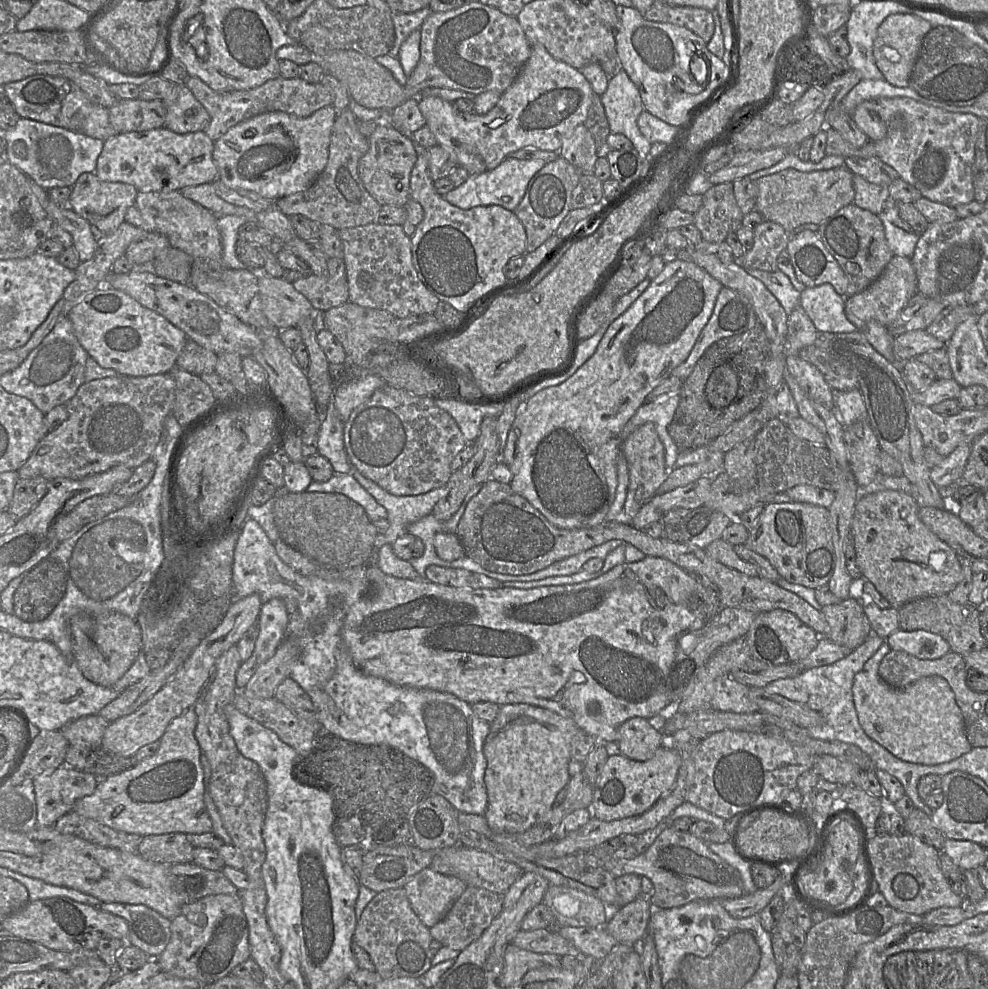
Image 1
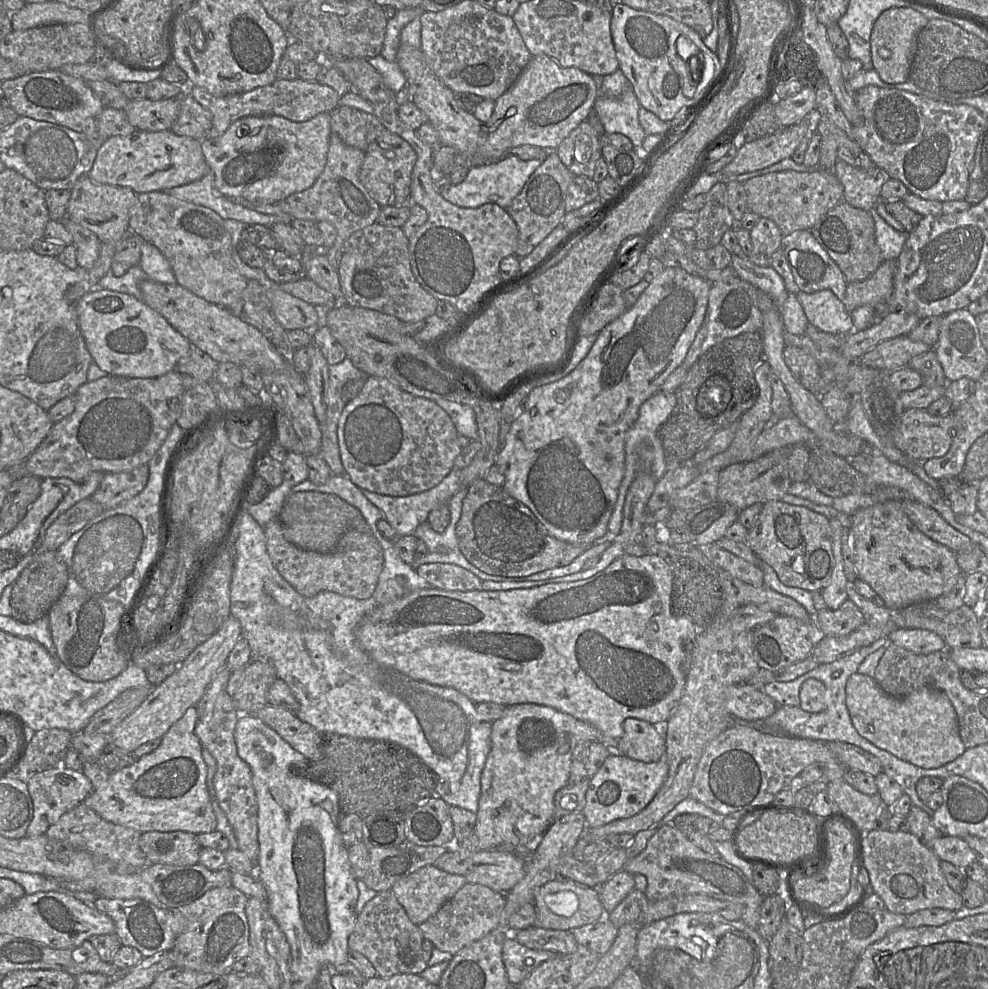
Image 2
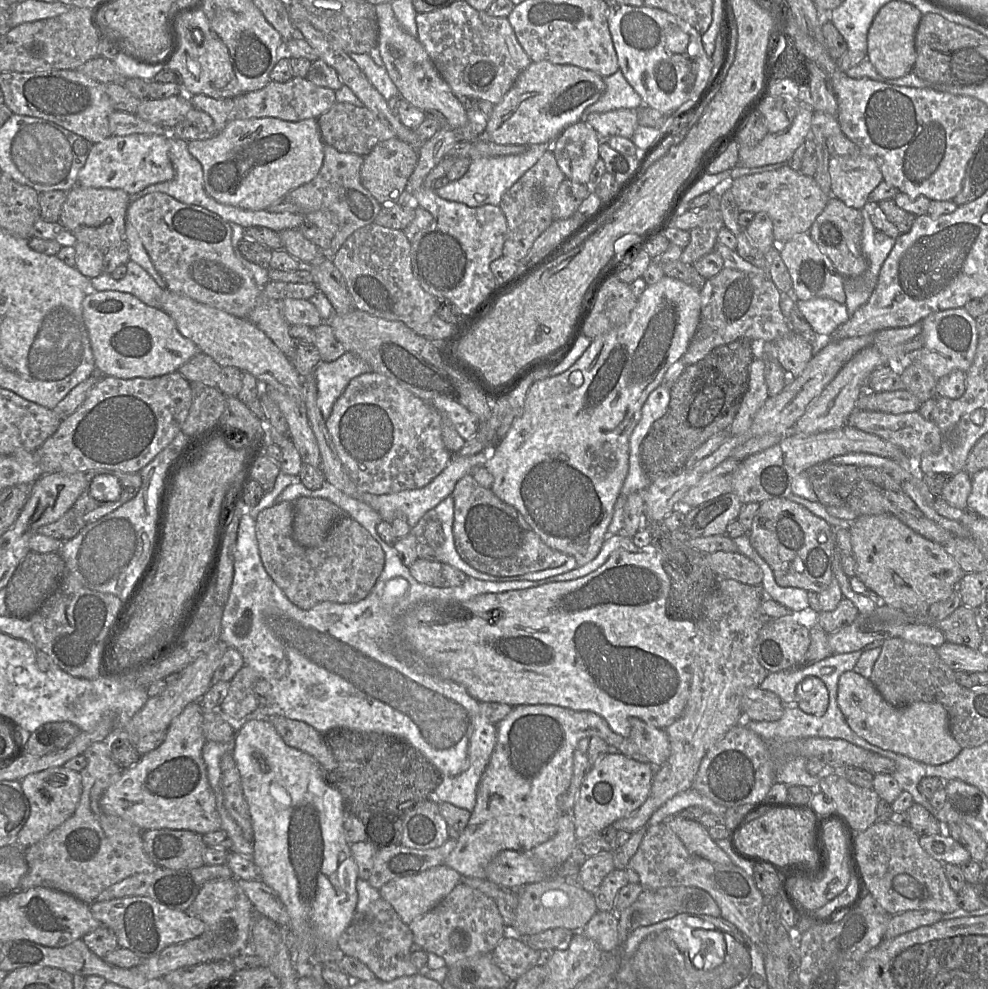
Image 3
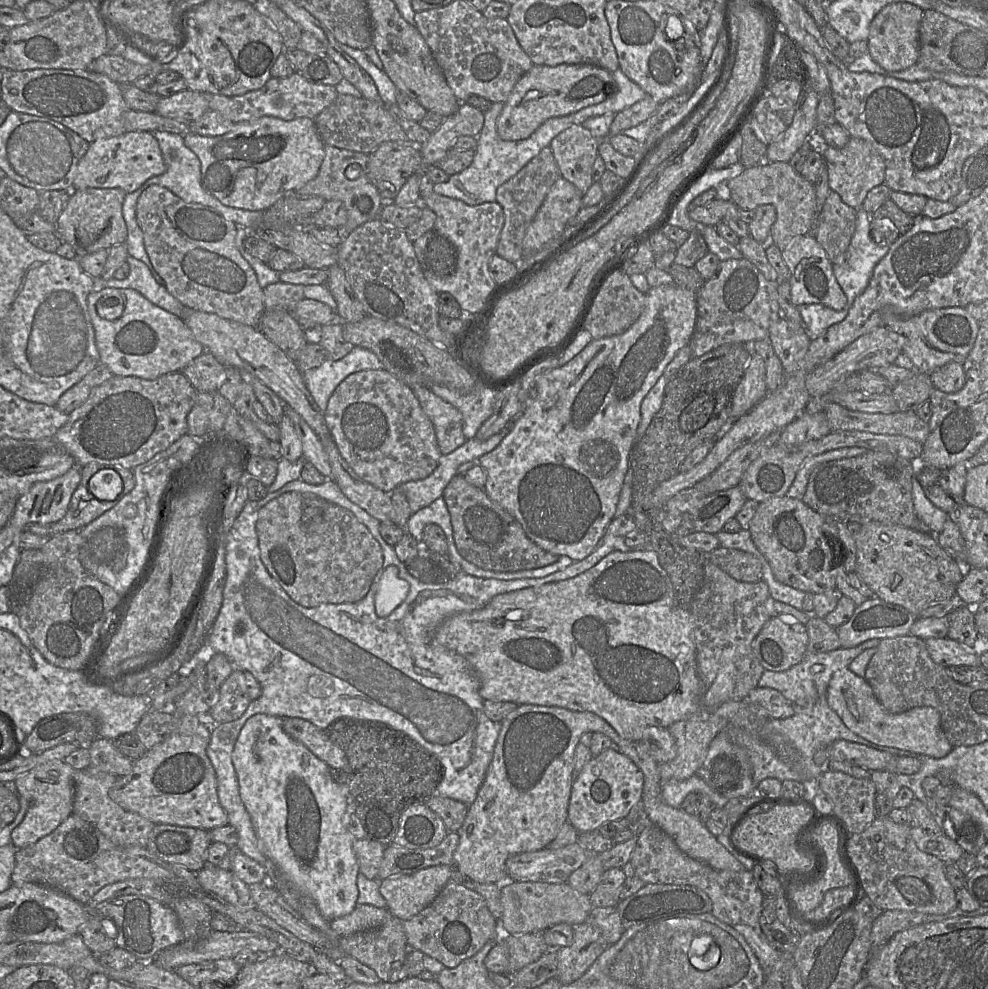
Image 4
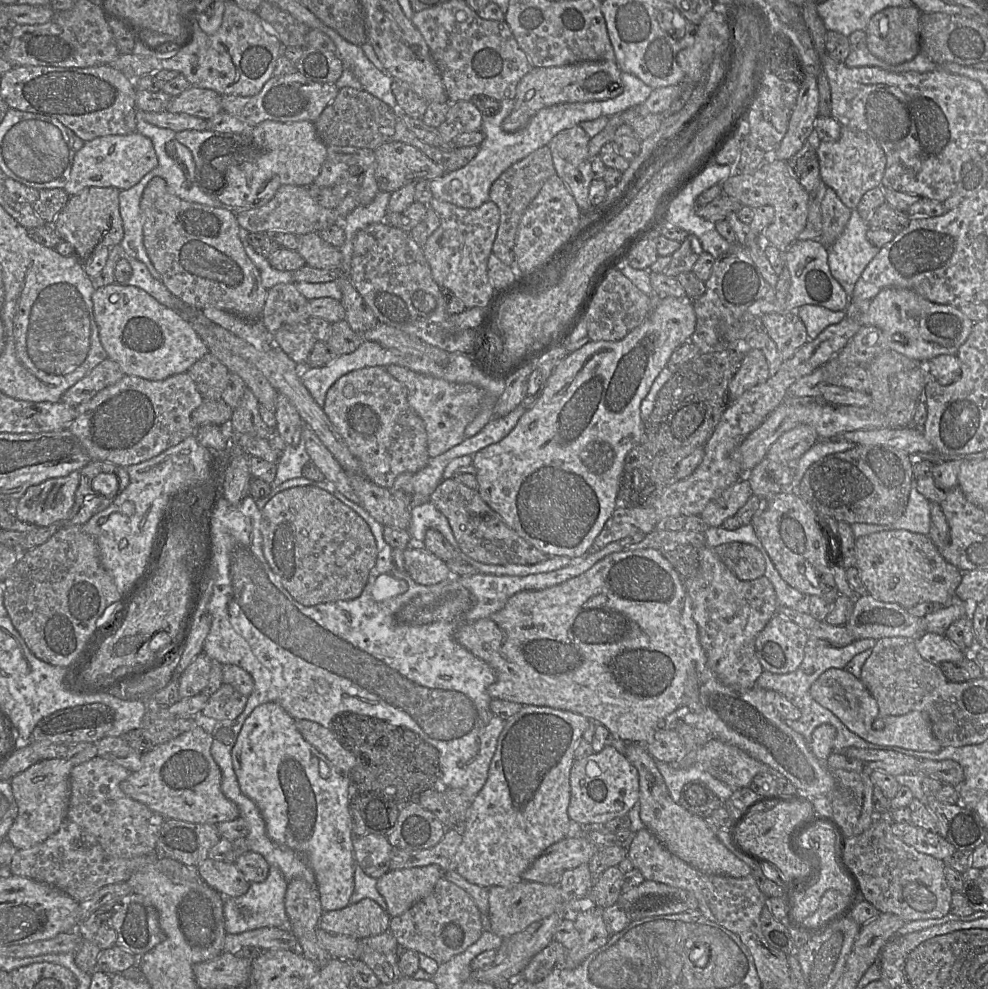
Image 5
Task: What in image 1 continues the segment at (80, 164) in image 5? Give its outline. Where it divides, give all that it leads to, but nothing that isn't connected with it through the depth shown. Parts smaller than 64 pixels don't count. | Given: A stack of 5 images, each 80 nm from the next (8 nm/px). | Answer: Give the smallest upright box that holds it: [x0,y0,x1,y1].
[95,127,218,192]

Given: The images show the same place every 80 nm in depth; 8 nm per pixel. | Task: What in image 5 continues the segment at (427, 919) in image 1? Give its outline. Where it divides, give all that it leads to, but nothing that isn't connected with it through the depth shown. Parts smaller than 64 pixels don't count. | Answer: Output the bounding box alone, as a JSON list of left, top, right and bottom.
[376,865,443,917]

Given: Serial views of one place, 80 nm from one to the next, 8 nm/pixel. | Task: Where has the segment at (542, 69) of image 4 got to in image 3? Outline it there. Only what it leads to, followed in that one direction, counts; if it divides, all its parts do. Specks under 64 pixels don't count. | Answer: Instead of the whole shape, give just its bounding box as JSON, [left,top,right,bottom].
[479,61,604,145]

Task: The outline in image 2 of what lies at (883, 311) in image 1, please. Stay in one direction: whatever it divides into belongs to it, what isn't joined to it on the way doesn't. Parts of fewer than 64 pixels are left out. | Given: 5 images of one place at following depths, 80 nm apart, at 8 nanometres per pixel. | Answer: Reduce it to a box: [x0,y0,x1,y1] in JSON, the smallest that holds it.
[845,260,896,313]

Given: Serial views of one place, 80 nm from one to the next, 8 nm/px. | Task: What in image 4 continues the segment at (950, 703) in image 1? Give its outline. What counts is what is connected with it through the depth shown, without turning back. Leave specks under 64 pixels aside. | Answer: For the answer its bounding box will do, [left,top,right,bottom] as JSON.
[827,668,953,758]

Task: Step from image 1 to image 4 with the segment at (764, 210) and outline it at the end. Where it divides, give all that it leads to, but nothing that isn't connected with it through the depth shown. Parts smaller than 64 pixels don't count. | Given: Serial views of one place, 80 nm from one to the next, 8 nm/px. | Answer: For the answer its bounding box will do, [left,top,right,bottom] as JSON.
[723,161,816,251]

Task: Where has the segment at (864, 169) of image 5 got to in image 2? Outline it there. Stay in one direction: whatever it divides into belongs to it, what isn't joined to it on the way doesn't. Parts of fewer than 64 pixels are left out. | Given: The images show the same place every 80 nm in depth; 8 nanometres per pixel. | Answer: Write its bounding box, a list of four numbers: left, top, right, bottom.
[834,160,890,211]

